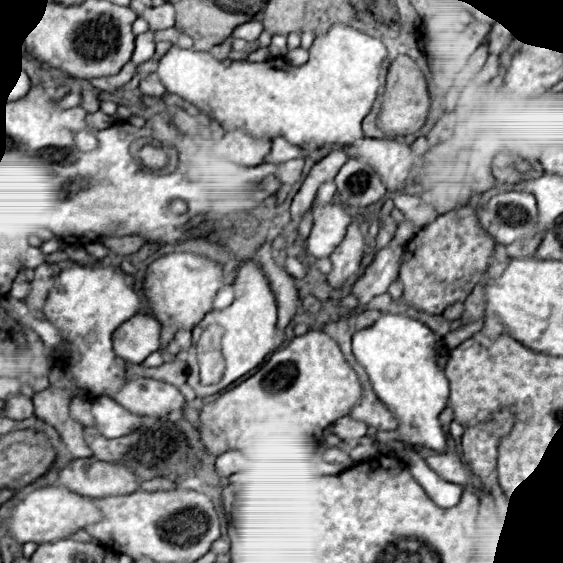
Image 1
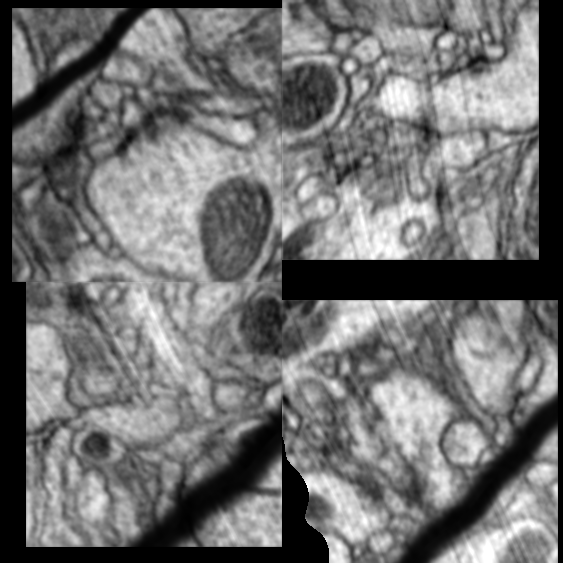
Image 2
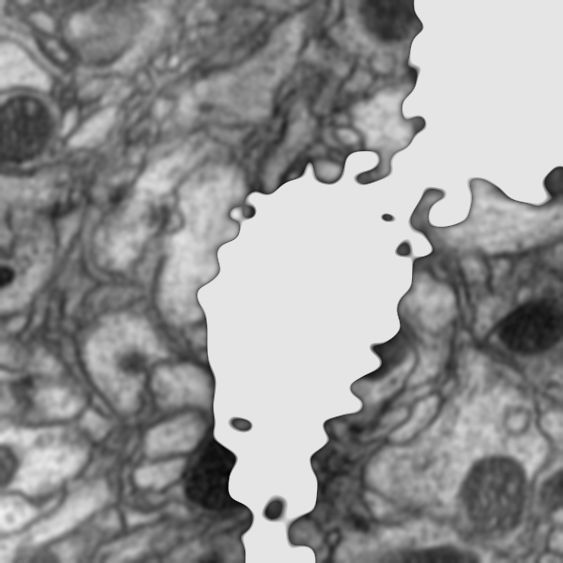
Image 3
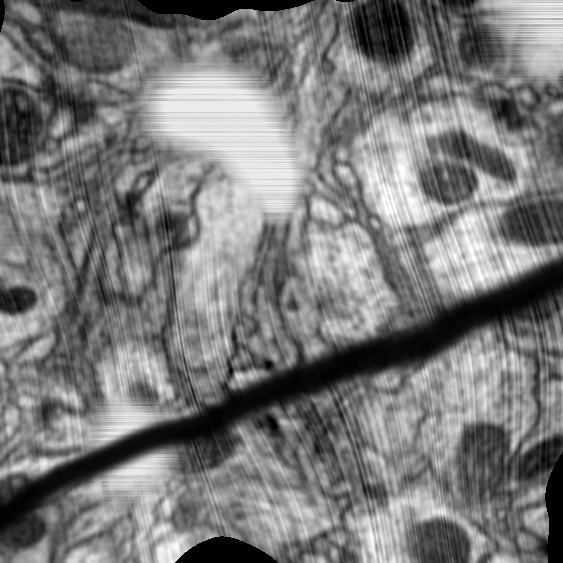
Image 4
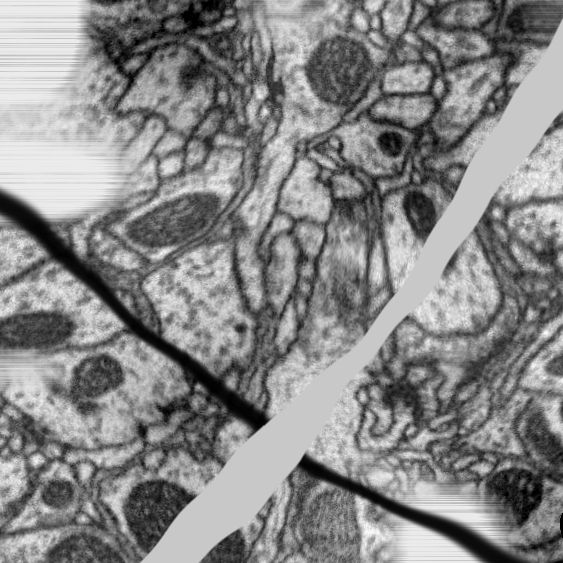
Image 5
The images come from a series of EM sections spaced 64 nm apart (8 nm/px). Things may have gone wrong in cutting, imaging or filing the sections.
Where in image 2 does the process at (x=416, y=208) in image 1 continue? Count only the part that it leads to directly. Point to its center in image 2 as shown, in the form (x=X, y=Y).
(x=151, y=455)

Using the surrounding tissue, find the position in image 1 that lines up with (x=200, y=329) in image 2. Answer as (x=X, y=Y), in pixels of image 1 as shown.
(x=510, y=91)

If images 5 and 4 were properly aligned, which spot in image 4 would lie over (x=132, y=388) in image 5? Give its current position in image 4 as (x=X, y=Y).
(x=413, y=168)

